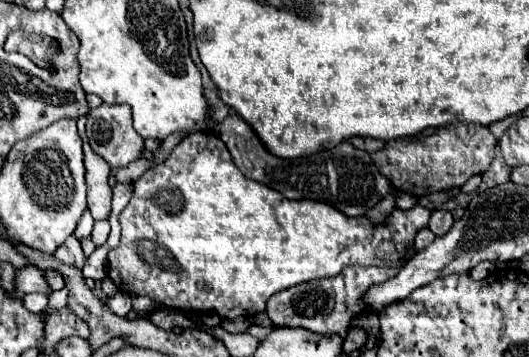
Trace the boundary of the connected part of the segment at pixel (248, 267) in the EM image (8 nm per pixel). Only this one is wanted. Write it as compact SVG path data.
M197 132L185 136L163 164L135 180L133 198L119 214L121 244L107 254L107 276L123 294L145 294L167 308L199 314L215 312L233 320L249 312L263 312L269 296L279 290L337 276L345 264L395 266L403 258L405 246L413 244L415 234L429 224L429 218L427 208L413 206L405 212L395 210L387 224L373 226L365 216L349 218L325 202L289 200L281 192L245 178L219 136Z

